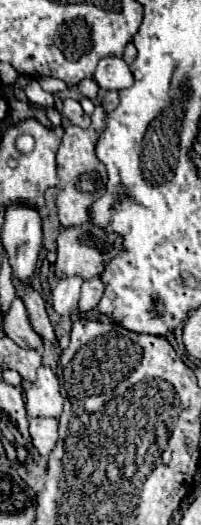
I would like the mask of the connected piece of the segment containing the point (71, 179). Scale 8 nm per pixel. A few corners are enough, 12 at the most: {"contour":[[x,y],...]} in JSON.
{"contour":[[106,112],[88,128],[66,126],[58,160],[64,228],[90,218],[108,174],[96,158]]}

